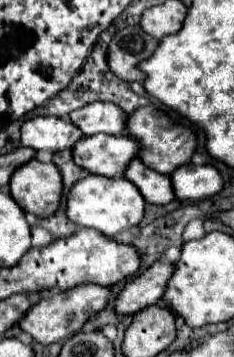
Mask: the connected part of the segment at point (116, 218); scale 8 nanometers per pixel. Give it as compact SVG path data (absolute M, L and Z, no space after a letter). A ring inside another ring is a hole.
M89 173L81 181L77 181L67 195L67 217L77 225L101 231L107 237L115 237L129 225L139 225L143 213L145 199L137 191L137 187L125 177L101 177Z

